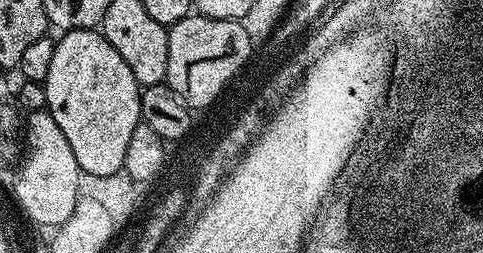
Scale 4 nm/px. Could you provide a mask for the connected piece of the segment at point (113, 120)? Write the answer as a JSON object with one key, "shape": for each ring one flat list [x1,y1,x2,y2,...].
{"shape":[[72,28,55,40,53,62,49,65,49,74,43,79,43,88,47,107,53,122,61,126,69,147,73,149,73,158,77,158,80,173,88,177,111,175,123,170,125,150,129,146,129,137,140,124,139,94,141,86,133,78,133,70,125,66,125,58,113,50,113,46,103,37,102,31,93,28]]}

